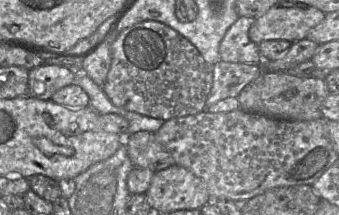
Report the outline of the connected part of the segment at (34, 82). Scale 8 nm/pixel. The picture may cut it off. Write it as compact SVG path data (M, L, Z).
M40 65L29 70L28 95L40 100L49 100L58 90L73 84L75 75L66 67Z

